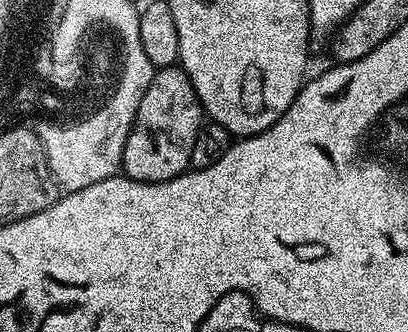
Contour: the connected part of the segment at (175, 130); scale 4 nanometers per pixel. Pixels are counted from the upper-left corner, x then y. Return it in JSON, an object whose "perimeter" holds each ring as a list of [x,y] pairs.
{"perimeter":[[[173,66],[159,69],[153,75],[150,86],[146,86],[146,94],[142,94],[138,114],[126,138],[123,175],[129,180],[157,184],[189,171],[194,142],[201,126],[200,99],[183,68]]]}

